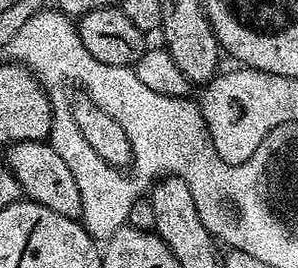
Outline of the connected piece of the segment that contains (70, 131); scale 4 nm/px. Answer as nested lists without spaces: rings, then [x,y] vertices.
[[[53,94],[50,99],[50,142],[53,149],[70,165],[70,173],[74,182],[82,193],[82,213],[80,219],[82,226],[93,239],[97,241],[107,240],[108,236],[125,226],[126,219],[123,214],[112,215],[112,174],[114,168],[111,163],[102,161],[94,149],[90,149],[90,141],[82,137],[82,129],[78,125],[70,110],[70,99],[64,95]]]

